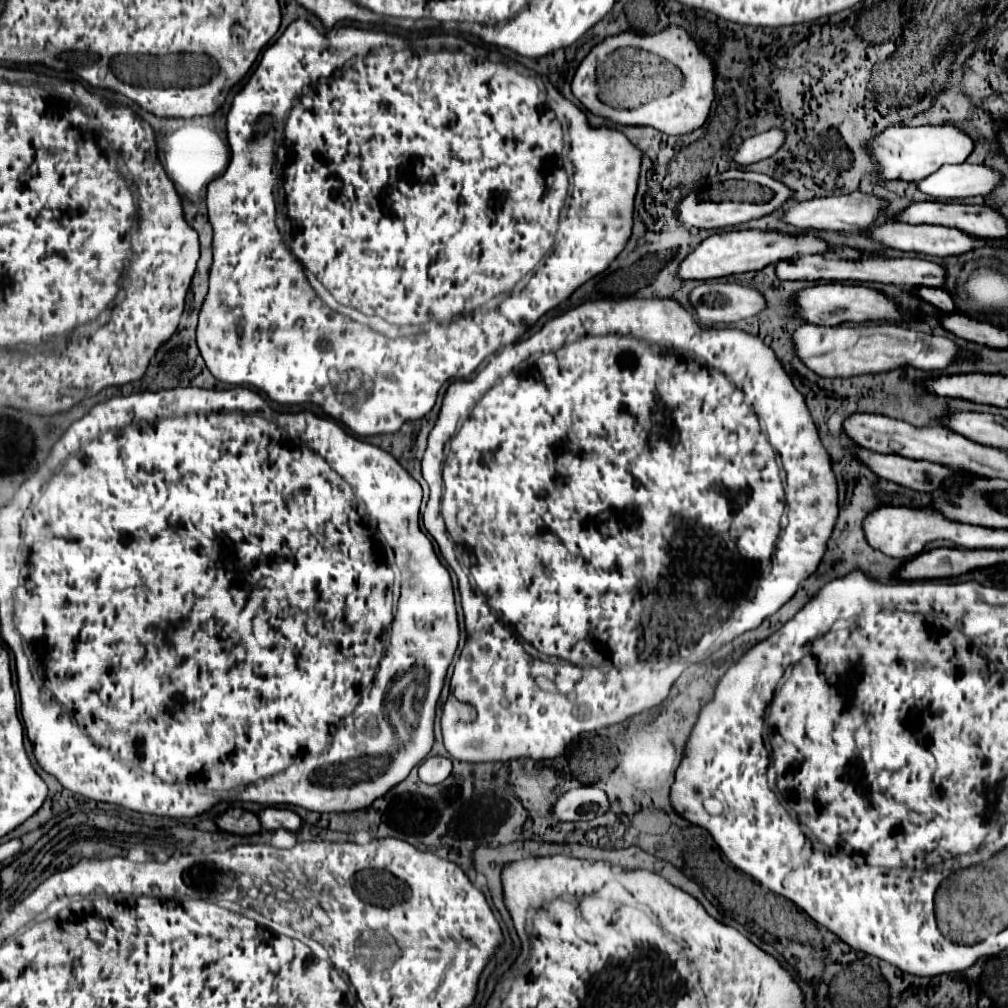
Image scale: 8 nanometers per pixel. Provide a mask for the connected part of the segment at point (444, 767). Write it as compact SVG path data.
M432 756L422 762L418 768L418 776L424 784L440 784L452 772L452 760L446 756Z

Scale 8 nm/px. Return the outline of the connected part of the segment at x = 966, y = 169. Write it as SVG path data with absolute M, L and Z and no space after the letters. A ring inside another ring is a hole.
M956 164L944 166L932 176L920 180L916 186L920 192L928 194L934 200L956 200L978 194L990 194L1000 182L1000 174L974 164Z

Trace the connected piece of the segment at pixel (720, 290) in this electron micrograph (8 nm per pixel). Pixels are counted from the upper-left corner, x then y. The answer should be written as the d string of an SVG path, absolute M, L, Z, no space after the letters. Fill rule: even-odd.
M704 282L690 294L690 304L704 326L732 324L748 316L756 316L764 308L760 292L740 284Z

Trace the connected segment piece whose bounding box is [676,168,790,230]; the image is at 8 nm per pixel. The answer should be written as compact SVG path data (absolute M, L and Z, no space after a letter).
M730 170L722 176L738 176L740 180L752 180L752 182L758 182L760 186L766 186L774 192L774 198L766 204L748 204L748 202L698 202L696 190L692 190L684 200L680 200L678 204L678 214L676 218L682 222L682 224L688 224L688 226L694 226L694 228L704 228L704 230L710 230L710 228L728 228L728 226L738 226L738 224L744 224L752 218L760 218L764 214L770 214L774 212L778 206L782 206L784 202L788 202L790 198L790 190L776 182L774 178L766 176L766 174L756 174L756 172L742 172L742 170Z

